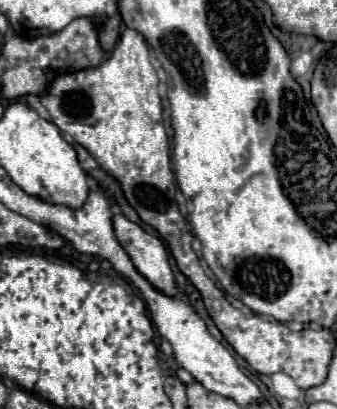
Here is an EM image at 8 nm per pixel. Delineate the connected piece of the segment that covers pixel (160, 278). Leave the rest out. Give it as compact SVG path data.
M114 215L114 231L116 231L116 239L124 247L124 251L130 255L138 273L146 277L156 291L168 297L176 297L178 285L172 275L168 253L162 241L146 233L140 225L132 223L124 215Z

